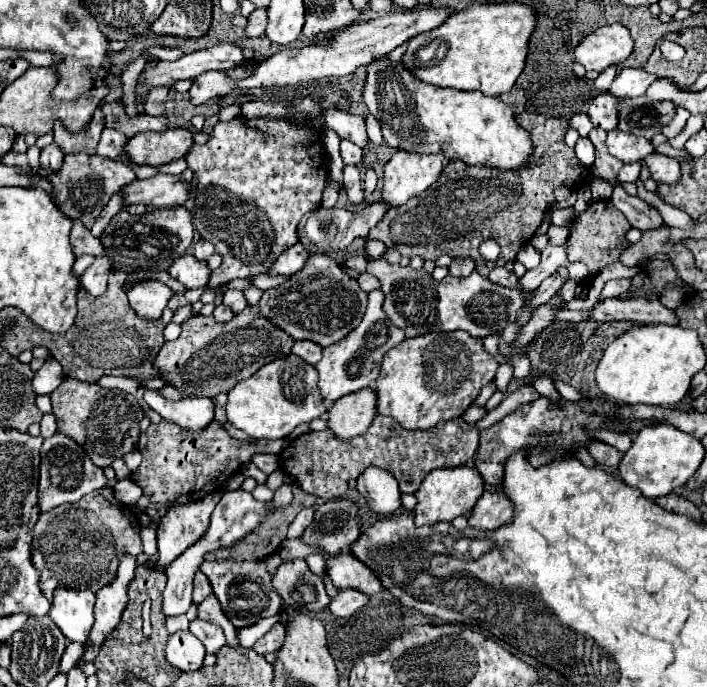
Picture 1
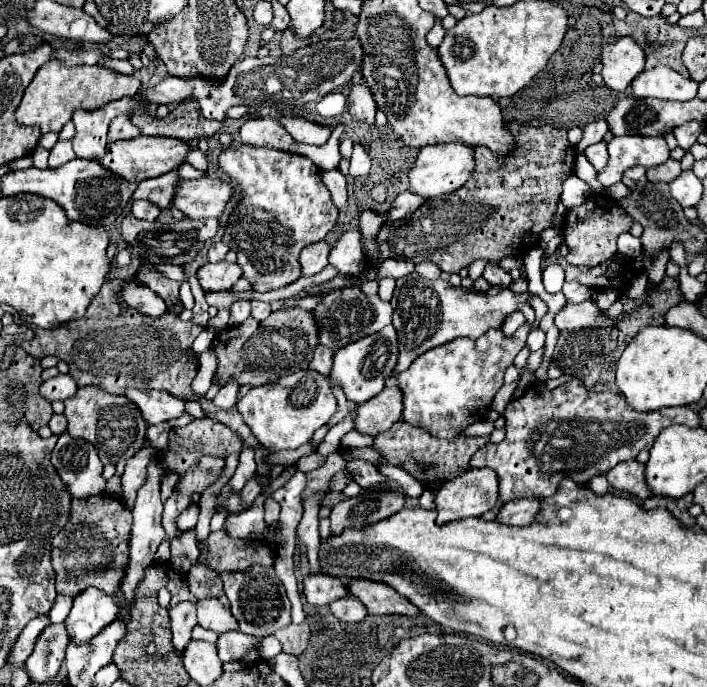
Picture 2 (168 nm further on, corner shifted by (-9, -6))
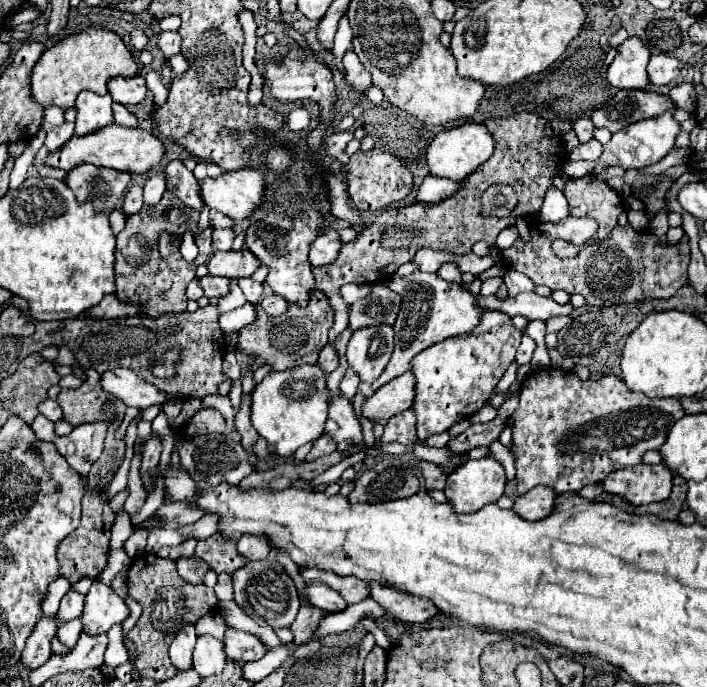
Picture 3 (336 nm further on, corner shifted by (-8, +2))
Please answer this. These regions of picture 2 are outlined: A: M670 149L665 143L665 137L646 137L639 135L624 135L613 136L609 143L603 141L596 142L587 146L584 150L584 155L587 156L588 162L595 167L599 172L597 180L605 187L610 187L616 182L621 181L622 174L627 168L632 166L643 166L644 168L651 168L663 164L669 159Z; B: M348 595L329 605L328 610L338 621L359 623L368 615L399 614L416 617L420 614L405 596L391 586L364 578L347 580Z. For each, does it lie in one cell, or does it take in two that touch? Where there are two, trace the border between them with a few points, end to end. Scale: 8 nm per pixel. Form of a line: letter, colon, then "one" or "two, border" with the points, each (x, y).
A: two, border (607, 143), (608, 158), (604, 168), (599, 172)
B: two, border (348, 595), (354, 595), (366, 607), (368, 614)

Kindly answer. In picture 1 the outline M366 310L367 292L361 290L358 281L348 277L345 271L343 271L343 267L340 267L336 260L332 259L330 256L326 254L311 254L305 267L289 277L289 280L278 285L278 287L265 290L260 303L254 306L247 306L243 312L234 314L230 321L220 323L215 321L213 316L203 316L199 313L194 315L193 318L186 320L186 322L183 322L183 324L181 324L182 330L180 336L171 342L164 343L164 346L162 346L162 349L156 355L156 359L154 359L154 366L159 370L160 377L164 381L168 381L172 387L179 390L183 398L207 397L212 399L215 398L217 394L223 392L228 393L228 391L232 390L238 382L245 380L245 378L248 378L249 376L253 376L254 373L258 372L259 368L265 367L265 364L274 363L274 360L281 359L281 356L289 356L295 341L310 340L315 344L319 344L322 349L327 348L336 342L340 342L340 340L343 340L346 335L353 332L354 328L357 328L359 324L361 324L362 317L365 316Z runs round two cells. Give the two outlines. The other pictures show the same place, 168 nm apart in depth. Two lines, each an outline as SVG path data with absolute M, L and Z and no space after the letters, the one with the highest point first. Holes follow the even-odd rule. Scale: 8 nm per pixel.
M311 254L305 267L289 277L289 280L278 287L265 290L257 306L265 318L285 330L293 340L310 340L324 349L343 340L361 324L367 310L367 292L361 290L357 280L347 276L336 260L326 254Z
M257 305L247 306L243 312L234 314L228 322L215 321L213 316L196 314L181 324L181 334L171 342L165 342L154 359L154 366L159 370L160 377L179 390L183 398L207 397L215 398L217 394L232 390L238 382L257 373L265 364L274 363L281 356L289 356L295 340L285 330L273 324L262 315Z

